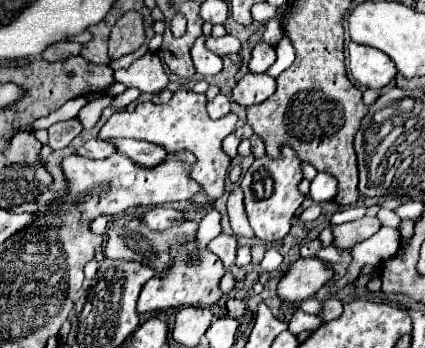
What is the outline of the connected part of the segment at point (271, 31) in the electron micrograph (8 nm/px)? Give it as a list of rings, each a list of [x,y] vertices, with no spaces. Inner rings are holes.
[[[274,18],[269,20],[265,26],[265,31],[263,33],[262,40],[267,44],[275,46],[279,40],[283,37],[283,30],[279,22]]]

